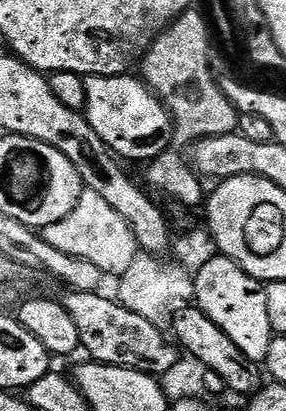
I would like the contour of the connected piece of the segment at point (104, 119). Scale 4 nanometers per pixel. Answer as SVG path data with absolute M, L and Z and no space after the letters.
M133 74L96 75L86 79L86 120L96 129L100 141L108 145L119 160L142 159L149 161L160 157L172 146L174 119L170 110L162 104L157 95L146 86L141 78Z

